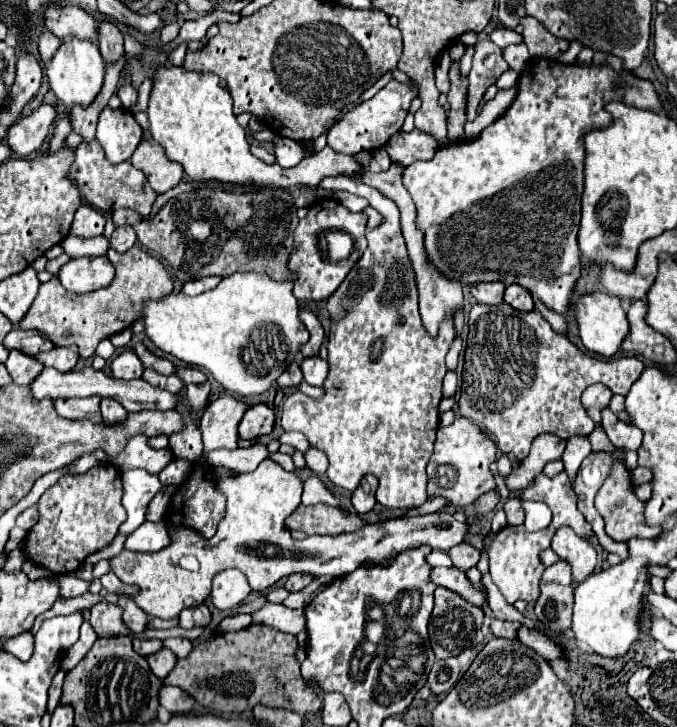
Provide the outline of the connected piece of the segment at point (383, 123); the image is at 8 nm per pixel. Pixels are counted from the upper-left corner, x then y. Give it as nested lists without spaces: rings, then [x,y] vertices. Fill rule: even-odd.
[[[389,81],[377,95],[373,95],[369,101],[357,105],[353,111],[345,113],[345,117],[337,125],[333,125],[333,129],[327,135],[327,145],[331,149],[335,149],[337,153],[347,153],[347,155],[353,155],[359,151],[373,151],[375,135],[379,139],[379,133],[387,131],[387,133],[381,133],[381,137],[385,135],[389,141],[389,137],[393,133],[401,131],[401,125],[405,121],[409,105],[415,97],[417,97],[417,83],[415,81],[407,81],[407,83]]]

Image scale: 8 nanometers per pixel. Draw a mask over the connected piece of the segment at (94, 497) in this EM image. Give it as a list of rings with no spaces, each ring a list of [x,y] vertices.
[[[113,465],[93,467],[83,475],[63,475],[53,487],[49,487],[39,503],[39,523],[27,533],[25,553],[27,557],[47,567],[51,573],[73,573],[85,557],[103,549],[113,541],[119,525],[127,519],[121,505],[121,475]]]

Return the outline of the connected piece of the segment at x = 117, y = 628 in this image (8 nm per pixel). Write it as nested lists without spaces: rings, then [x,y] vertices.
[[[101,601],[91,607],[89,623],[99,637],[111,637],[121,631],[129,631],[129,629],[125,629],[125,623],[121,621],[121,613],[123,613],[123,609],[119,605]]]

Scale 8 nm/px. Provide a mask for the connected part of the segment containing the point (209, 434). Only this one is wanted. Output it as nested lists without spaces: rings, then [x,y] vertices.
[[[223,395],[209,403],[205,409],[199,429],[203,433],[205,453],[213,449],[237,449],[237,427],[245,415],[247,405],[231,395]]]

